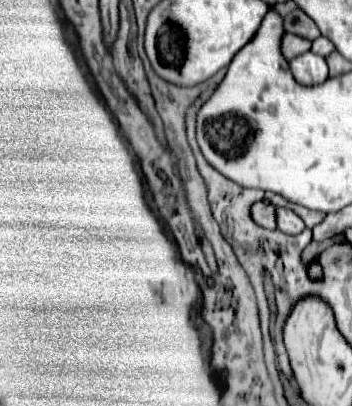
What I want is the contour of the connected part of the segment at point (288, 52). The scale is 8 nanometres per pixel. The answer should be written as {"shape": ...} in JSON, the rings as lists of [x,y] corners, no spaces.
{"shape":[[[285,34],[283,36],[283,44],[281,44],[281,50],[283,50],[283,56],[287,60],[299,56],[299,54],[305,54],[307,50],[311,48],[311,42],[301,38],[301,36],[295,36],[295,34]]]}

